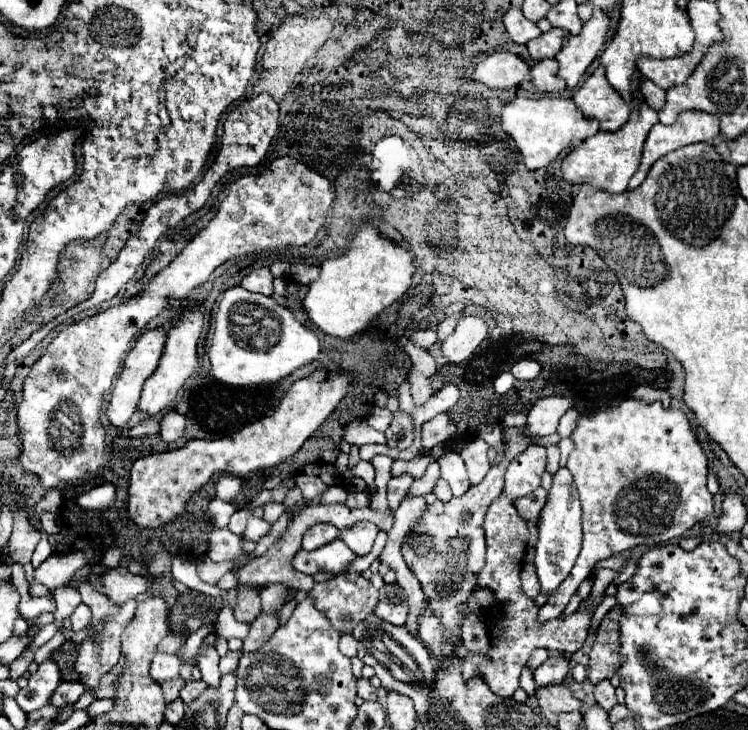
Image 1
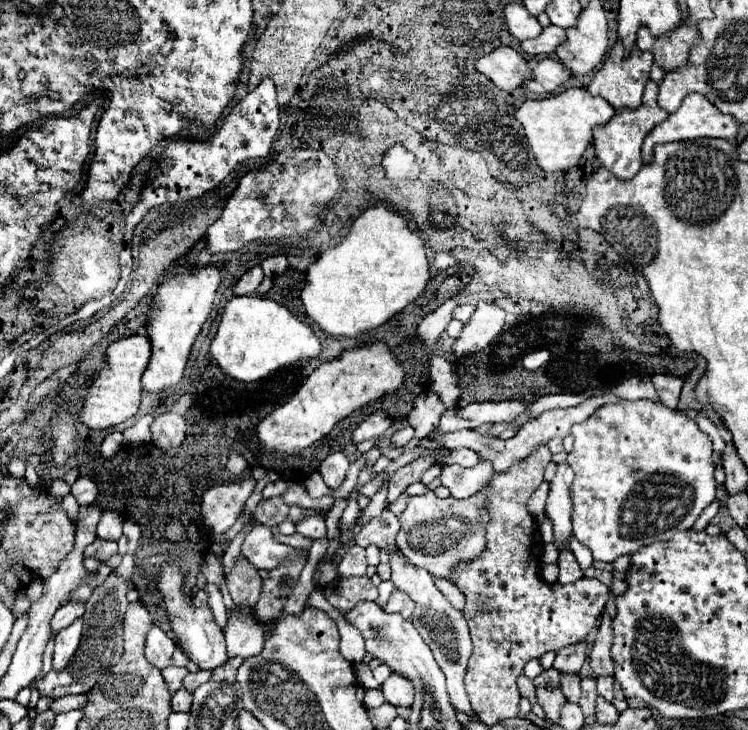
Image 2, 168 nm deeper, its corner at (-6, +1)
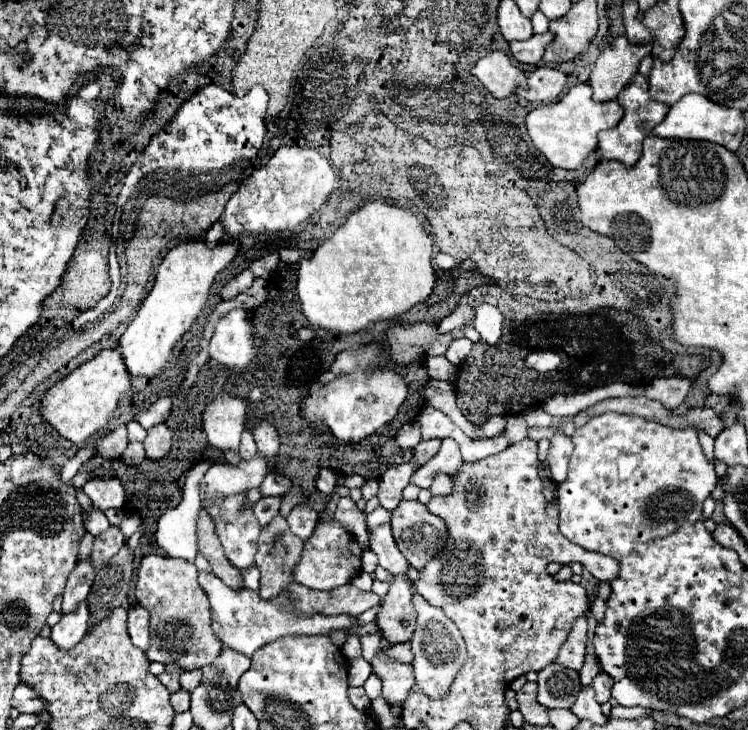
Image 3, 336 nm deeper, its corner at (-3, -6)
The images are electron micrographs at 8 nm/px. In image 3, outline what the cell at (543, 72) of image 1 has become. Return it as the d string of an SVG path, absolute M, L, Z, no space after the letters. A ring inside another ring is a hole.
M538 66L528 78L528 90L532 92L530 100L552 102L558 98L566 84L566 74L552 66Z

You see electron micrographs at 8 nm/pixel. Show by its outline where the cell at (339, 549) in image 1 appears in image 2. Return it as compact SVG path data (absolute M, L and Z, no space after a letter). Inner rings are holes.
M257 525L243 543L243 557L249 559L257 569L275 569L289 563L295 557L309 557L309 549L293 549L289 545L277 543L273 531L265 525Z

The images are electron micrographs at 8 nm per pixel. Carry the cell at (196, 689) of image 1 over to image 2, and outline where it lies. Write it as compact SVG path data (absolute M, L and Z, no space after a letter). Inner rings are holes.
M197 671L197 673L189 673L185 679L183 679L183 687L187 689L187 691L195 691L199 685L203 685L203 683L207 683L211 679L211 673L205 673L205 671Z

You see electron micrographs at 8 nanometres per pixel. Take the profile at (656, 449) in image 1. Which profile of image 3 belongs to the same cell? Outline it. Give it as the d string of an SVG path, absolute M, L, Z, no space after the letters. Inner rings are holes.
M606 412L590 420L586 426L576 428L572 440L574 454L570 458L568 476L556 490L560 506L560 532L570 542L616 560L630 554L634 544L668 536L684 522L698 522L704 500L718 484L714 464L706 460L698 442L698 432L692 426L676 430L640 416Z

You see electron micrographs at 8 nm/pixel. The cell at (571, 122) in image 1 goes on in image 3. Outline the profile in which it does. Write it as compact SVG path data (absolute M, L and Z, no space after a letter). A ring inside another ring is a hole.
M576 84L568 90L568 94L562 100L532 110L526 116L526 128L534 146L548 158L552 166L564 170L576 170L586 160L586 156L592 150L596 150L598 144L596 134L600 130L614 128L622 120L622 114L624 110L618 104L618 100L594 102L590 84Z

